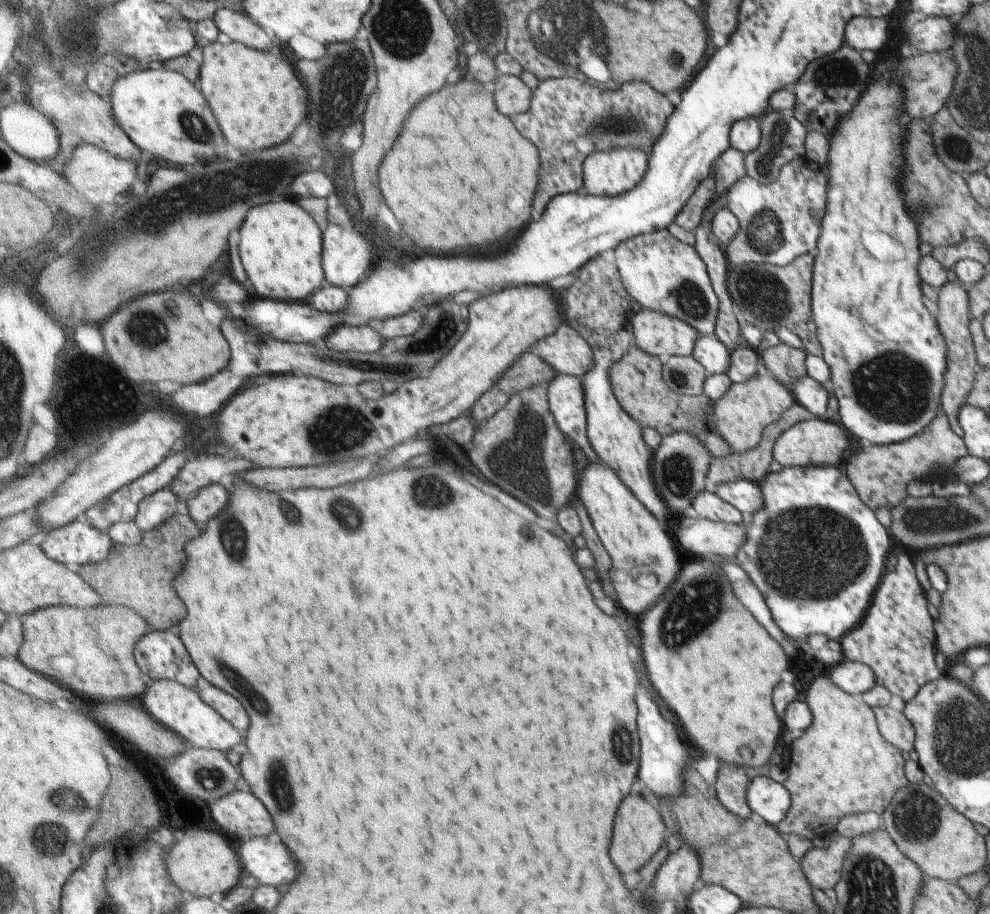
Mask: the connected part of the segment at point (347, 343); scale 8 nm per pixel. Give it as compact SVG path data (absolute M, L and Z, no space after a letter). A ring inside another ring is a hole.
M343 324L325 338L325 343L331 350L339 352L373 353L382 351L387 341L371 328L371 324L361 327Z

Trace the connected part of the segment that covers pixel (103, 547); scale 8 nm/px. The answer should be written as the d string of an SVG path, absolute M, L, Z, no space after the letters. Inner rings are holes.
M76 519L62 528L47 531L46 535L40 548L52 560L63 565L90 565L106 561L114 545L107 532L97 529L88 521L77 522Z

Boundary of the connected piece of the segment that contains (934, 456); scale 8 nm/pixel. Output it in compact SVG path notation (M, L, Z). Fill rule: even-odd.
M941 411L929 424L908 440L893 442L892 444L864 445L856 454L853 454L846 465L842 467L853 488L873 512L877 508L893 509L901 500L907 497L907 484L911 480L925 480L929 482L952 480L951 470L945 474L937 470L937 464L949 468L953 460L969 454L964 441L956 436L950 428L945 414Z

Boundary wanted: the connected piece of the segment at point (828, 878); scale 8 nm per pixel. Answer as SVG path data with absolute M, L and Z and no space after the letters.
M833 832L827 837L827 845L822 846L816 842L797 863L809 885L823 892L833 889L839 882L843 858L849 850L850 840Z

